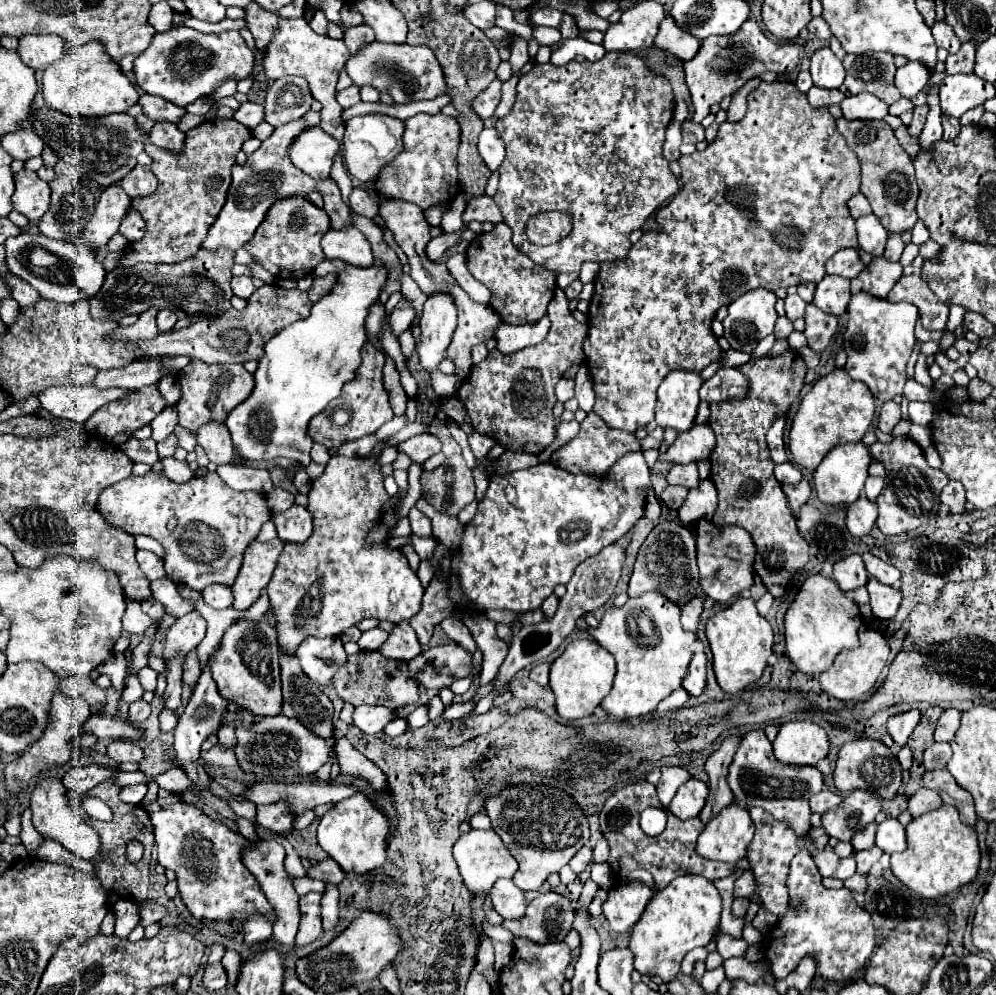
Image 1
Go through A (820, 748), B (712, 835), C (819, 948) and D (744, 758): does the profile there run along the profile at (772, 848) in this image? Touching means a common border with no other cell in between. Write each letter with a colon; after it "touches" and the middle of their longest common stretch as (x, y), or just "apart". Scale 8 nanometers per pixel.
A: apart
B: touches (751, 840)
C: touches (786, 883)
D: touches (780, 820)

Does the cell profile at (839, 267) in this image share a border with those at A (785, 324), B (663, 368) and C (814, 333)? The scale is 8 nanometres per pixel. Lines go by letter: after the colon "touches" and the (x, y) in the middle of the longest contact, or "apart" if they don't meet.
A: apart
B: touches (833, 254)
C: apart

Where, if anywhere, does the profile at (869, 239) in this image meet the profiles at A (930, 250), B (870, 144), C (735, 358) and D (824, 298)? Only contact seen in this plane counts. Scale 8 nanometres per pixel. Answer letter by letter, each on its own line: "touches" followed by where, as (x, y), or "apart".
A: apart
B: touches (880, 222)
C: apart
D: apart

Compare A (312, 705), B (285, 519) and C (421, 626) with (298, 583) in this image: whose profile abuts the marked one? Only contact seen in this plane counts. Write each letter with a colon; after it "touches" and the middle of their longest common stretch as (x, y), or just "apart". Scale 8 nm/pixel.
A: touches (286, 655)
B: touches (309, 535)
C: touches (420, 606)

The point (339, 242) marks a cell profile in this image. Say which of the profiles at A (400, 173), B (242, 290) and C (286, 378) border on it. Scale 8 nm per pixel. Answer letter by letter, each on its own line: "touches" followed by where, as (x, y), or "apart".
A: apart
B: apart
C: touches (361, 266)

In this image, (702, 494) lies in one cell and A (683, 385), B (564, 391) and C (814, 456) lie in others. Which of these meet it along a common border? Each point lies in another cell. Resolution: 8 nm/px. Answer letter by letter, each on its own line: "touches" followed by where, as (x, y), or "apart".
A: apart
B: apart
C: apart

